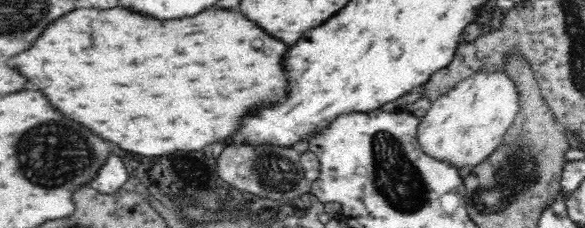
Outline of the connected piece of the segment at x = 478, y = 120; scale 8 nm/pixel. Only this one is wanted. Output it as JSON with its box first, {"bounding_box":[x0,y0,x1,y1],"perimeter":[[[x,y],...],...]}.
{"bounding_box":[416,71,519,170],"perimeter":[[[480,71],[469,77],[447,94],[434,99],[416,128],[419,148],[428,157],[450,163],[458,170],[465,166],[472,170],[484,162],[502,142],[505,131],[514,124],[519,112],[516,84],[505,72]]]}

